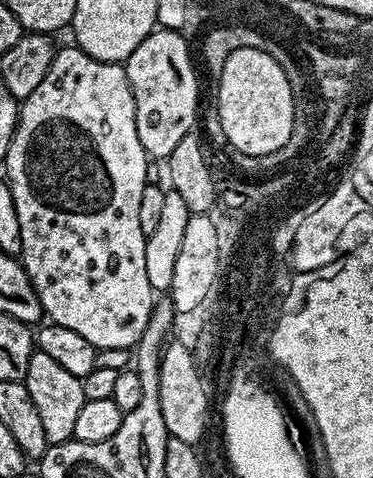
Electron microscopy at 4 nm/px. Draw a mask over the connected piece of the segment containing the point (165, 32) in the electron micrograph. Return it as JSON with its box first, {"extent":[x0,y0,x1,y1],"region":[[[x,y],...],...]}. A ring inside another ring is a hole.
{"extent":[125,28,199,161],"region":[[[158,28],[133,49],[133,53],[125,61],[127,76],[131,82],[131,92],[135,98],[137,113],[137,137],[141,137],[141,145],[147,150],[152,160],[165,161],[173,153],[173,148],[181,142],[181,137],[192,134],[195,114],[199,111],[199,79],[195,76],[195,63],[191,60],[191,51],[187,48],[184,36],[178,31]]]}

